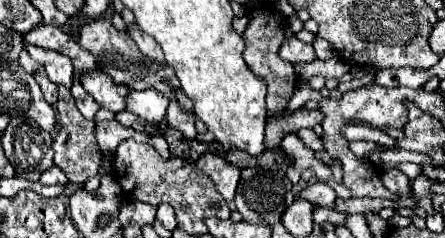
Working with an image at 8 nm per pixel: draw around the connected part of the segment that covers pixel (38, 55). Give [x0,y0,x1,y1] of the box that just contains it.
[28,45,74,87]

